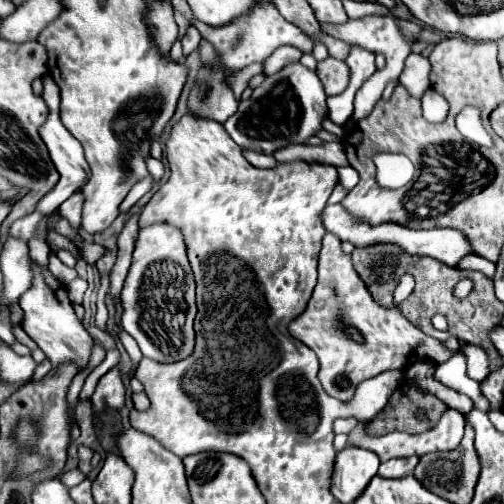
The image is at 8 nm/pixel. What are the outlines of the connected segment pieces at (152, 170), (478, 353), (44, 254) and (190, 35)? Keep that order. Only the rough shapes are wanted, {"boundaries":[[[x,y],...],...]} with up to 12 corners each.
{"boundaries":[[[147,158],[149,174],[153,182],[163,178],[163,162]],[[463,346],[467,376],[483,382],[489,376],[485,350]],[[47,229],[28,243],[29,256],[48,266],[50,247],[45,241]],[[191,26],[183,36],[183,54],[197,50],[199,32]]]}

